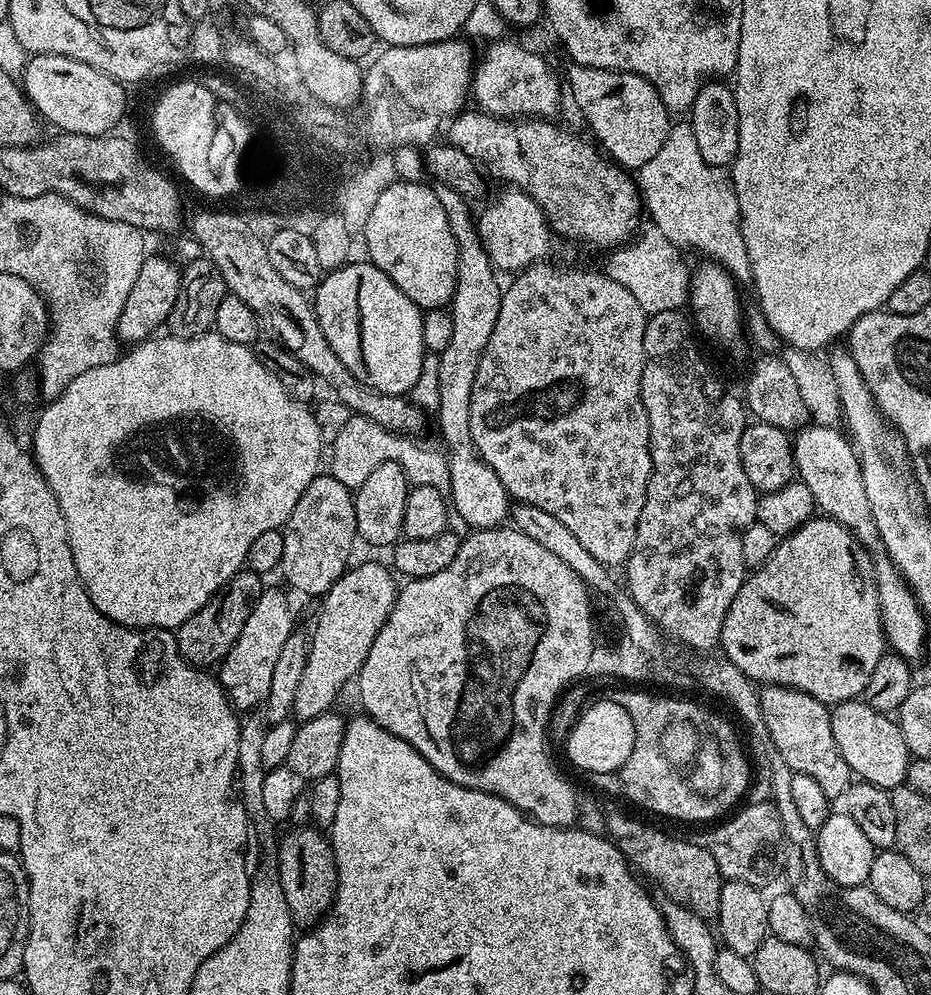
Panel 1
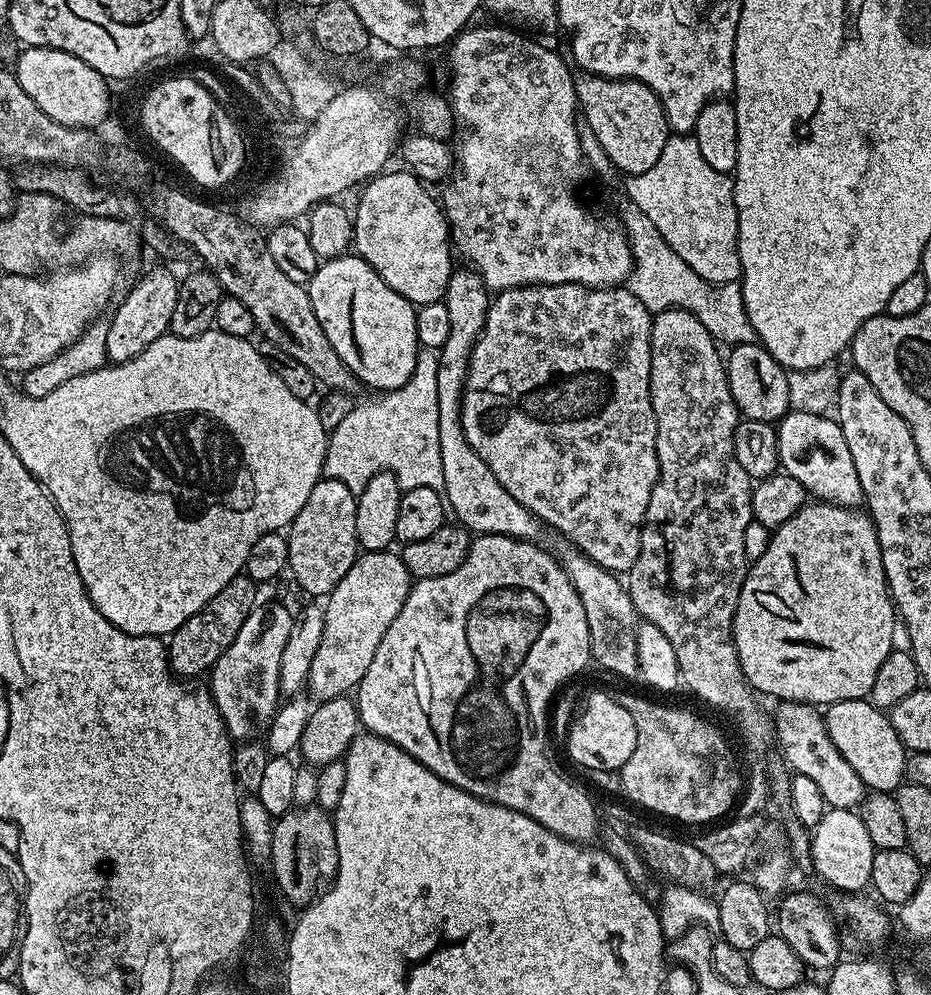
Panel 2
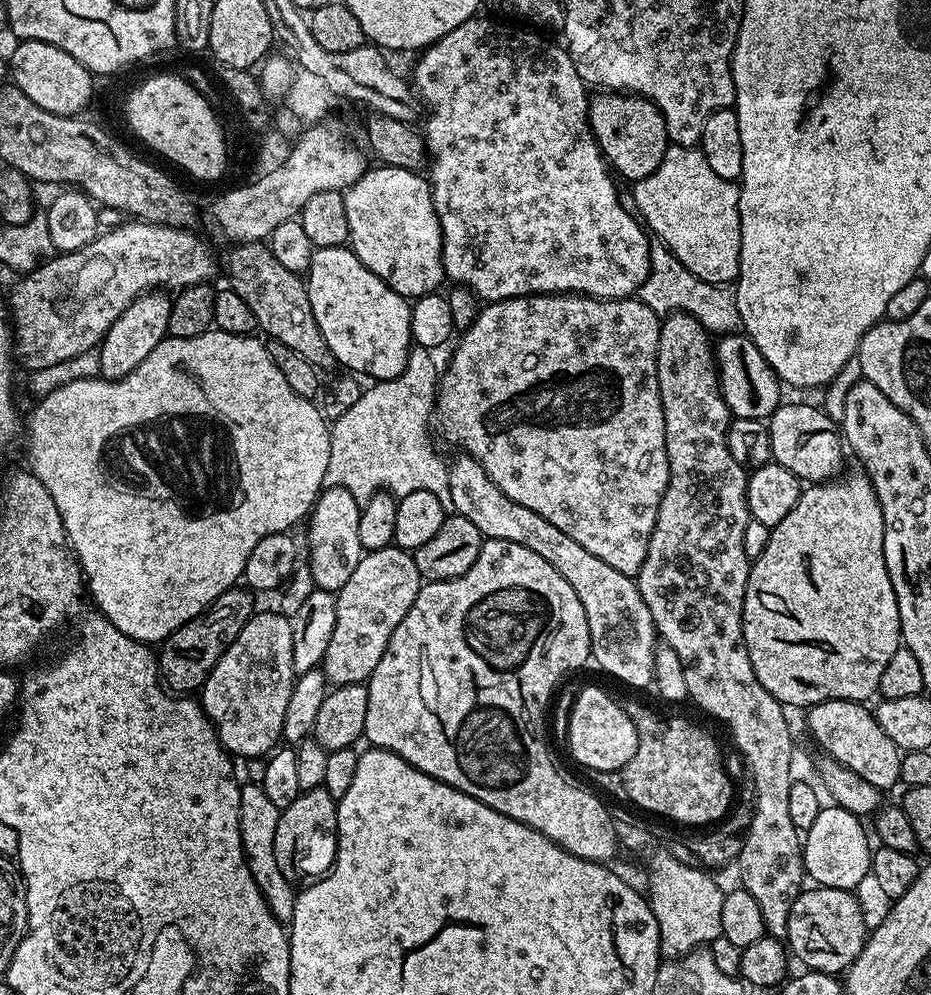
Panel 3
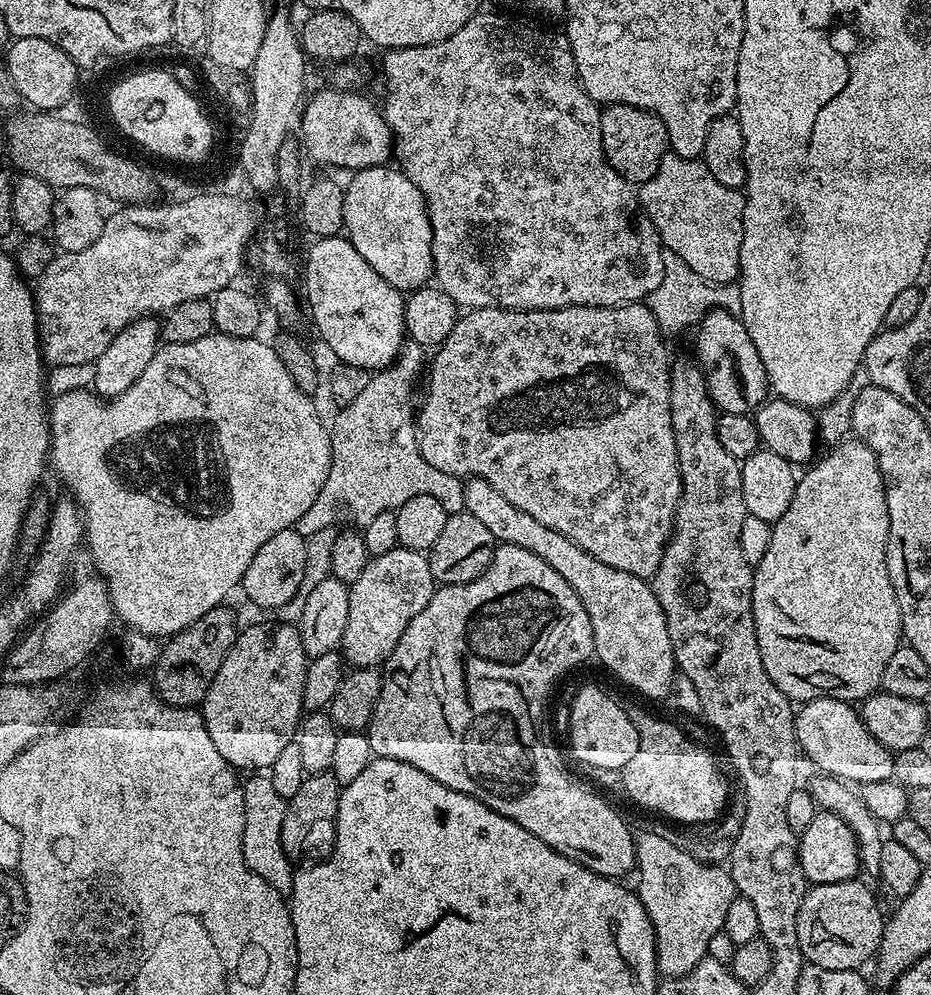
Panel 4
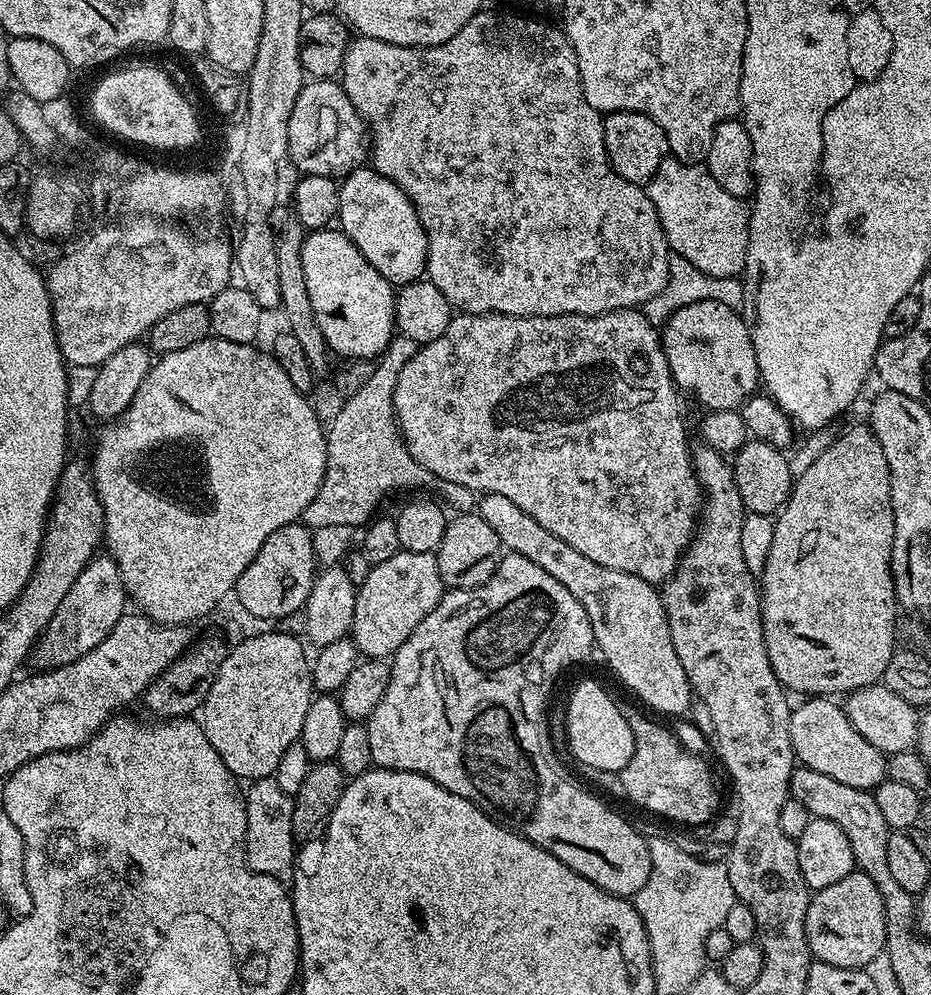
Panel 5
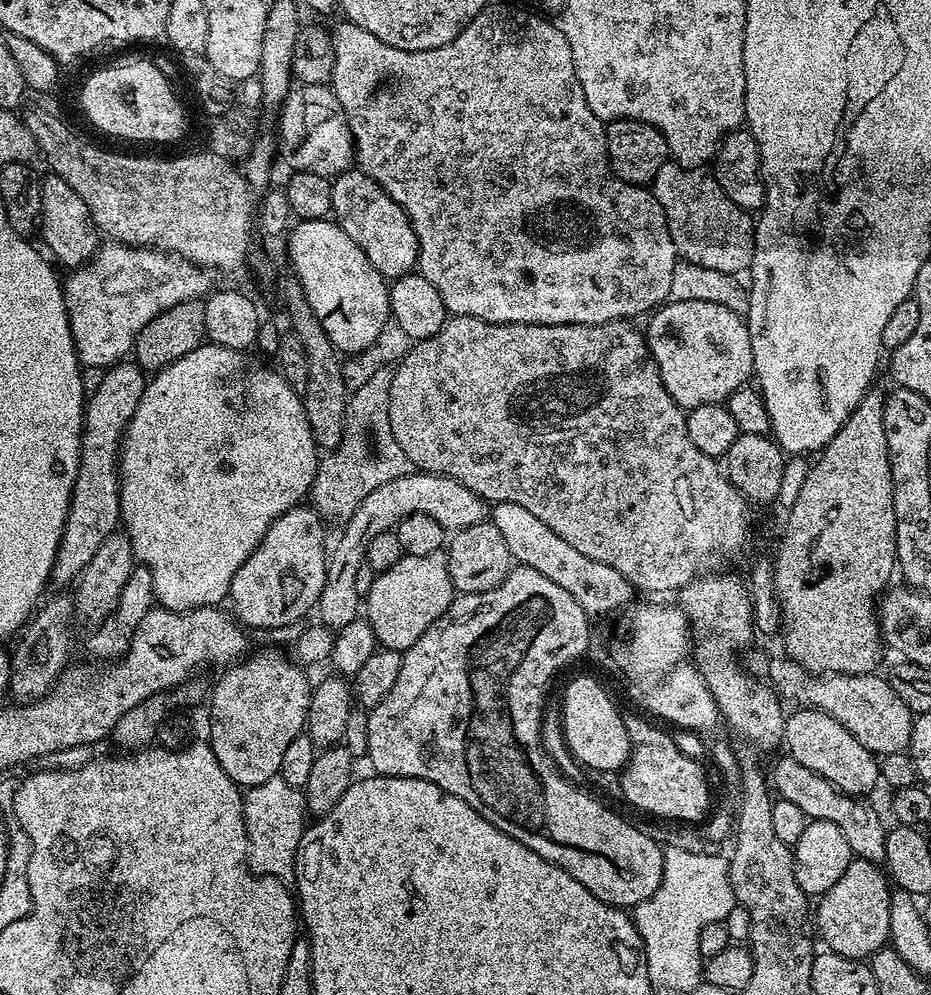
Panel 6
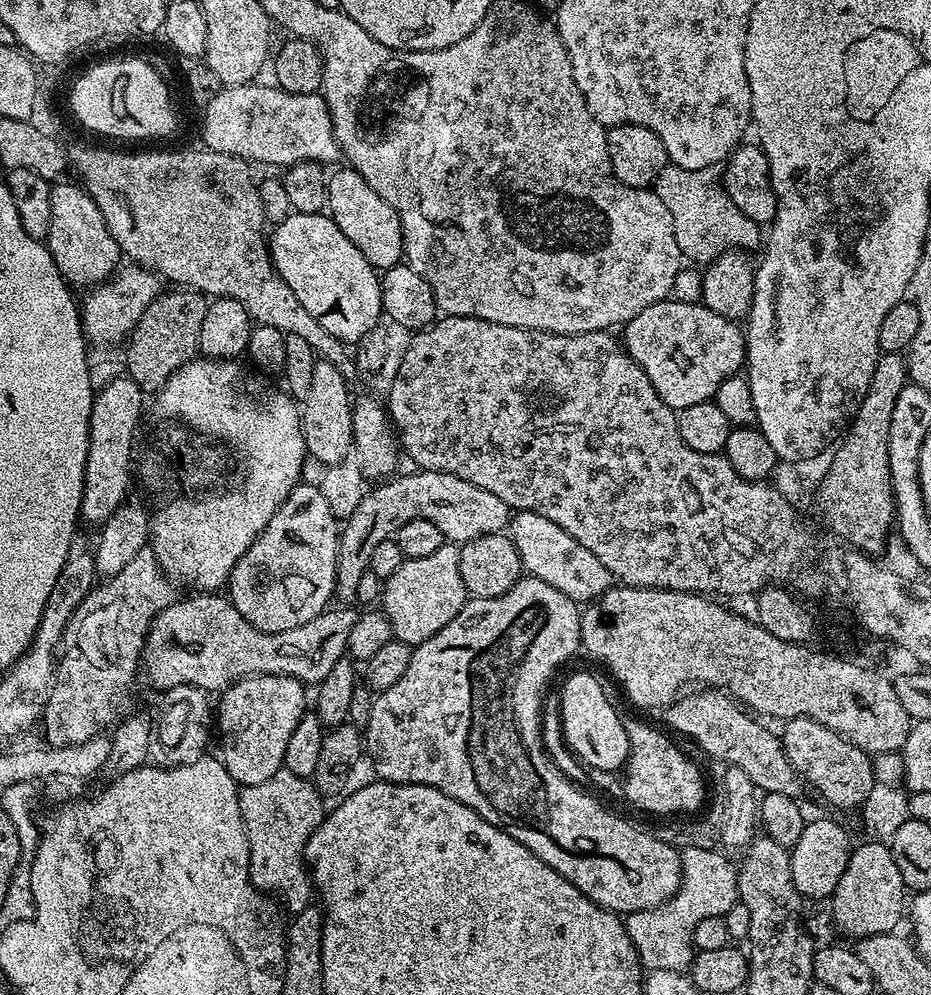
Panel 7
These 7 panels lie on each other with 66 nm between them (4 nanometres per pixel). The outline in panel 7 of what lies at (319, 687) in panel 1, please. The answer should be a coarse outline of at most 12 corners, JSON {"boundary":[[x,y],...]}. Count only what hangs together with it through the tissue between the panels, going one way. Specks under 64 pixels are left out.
{"boundary":[[455,543],[384,581],[393,637],[434,638],[469,598]]}

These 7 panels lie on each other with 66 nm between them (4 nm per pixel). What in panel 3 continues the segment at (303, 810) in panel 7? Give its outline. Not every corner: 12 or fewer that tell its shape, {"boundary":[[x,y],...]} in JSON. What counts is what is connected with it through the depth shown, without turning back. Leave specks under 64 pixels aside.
{"boundary":[[259,783],[240,784],[244,860],[279,920],[297,889],[274,858],[280,810]]}

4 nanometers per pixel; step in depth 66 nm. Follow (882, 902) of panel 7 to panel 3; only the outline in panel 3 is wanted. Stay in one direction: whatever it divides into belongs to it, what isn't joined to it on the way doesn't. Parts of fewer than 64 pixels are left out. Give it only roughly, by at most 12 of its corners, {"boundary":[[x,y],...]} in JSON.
{"boundary":[[808,886],[786,947],[805,969],[844,974],[870,924],[846,888]]}

